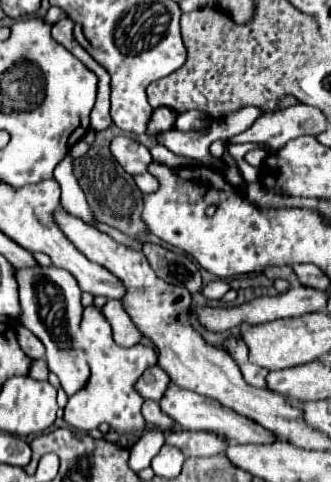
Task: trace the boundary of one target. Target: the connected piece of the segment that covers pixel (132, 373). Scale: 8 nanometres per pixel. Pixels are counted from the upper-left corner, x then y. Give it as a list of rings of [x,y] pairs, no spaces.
[[[93,306],[83,310],[81,348],[87,354],[91,378],[89,378],[87,388],[83,388],[81,392],[77,392],[75,396],[69,398],[69,402],[65,406],[65,422],[83,432],[97,430],[99,424],[107,422],[121,435],[117,444],[125,447],[132,446],[138,438],[131,434],[142,432],[143,424],[145,424],[145,420],[141,416],[143,398],[135,392],[133,384],[149,366],[157,364],[157,352],[151,346],[143,346],[143,344],[139,344],[139,350],[127,350],[121,346],[115,346],[107,320],[103,318],[101,310],[97,310]]]

